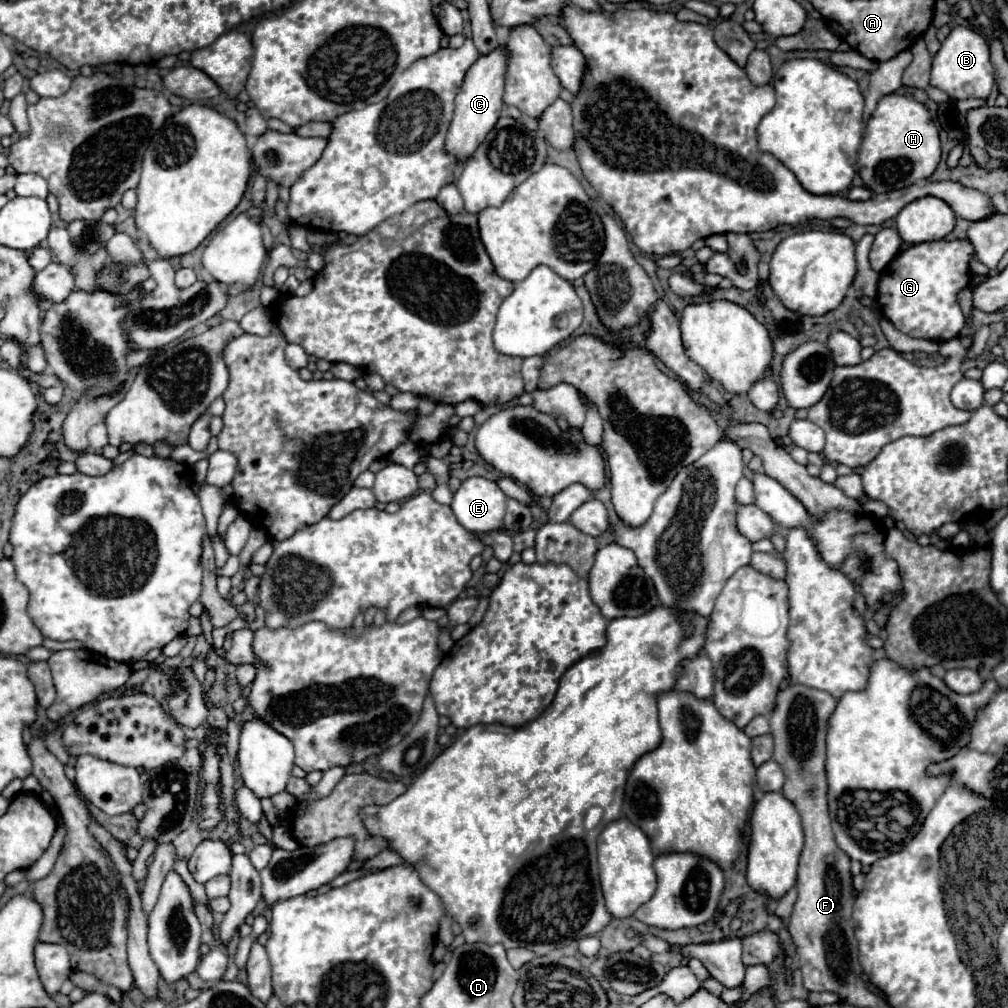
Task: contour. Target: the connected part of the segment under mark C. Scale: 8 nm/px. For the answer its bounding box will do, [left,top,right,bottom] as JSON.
[444,47,508,161]

